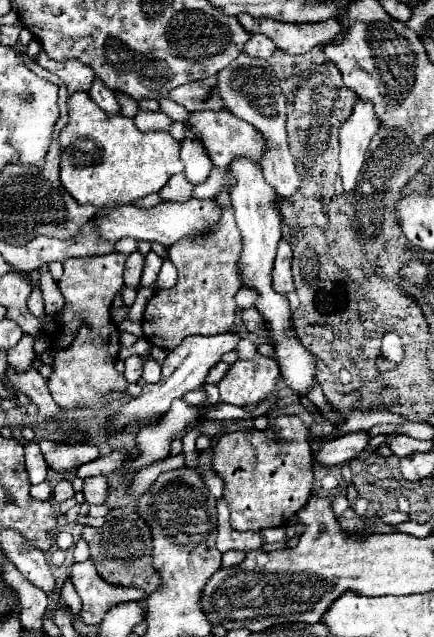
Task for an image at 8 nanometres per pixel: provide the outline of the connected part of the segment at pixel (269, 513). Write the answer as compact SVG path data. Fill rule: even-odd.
M281 416L277 422L267 430L243 430L231 432L221 436L217 446L213 448L213 468L217 476L225 482L223 498L229 504L229 524L237 532L253 530L259 532L261 528L269 526L283 526L291 520L291 516L303 508L313 492L313 450L309 442L309 428L295 416ZM275 434L281 434L281 440L275 440Z

